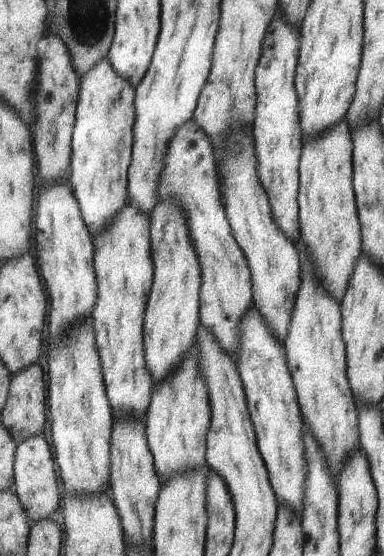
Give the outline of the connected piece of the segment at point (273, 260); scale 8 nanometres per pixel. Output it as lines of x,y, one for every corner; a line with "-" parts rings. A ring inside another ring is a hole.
253,128
233,129
225,137
227,142
223,143
222,148
225,150
225,157
221,159
220,166
223,170
220,183
225,186
225,190
222,191
224,206
236,240
251,266
254,304
266,319
267,325
274,331
275,337
284,346
303,281
301,256
297,246
276,224
271,200
260,182
259,158
256,156

